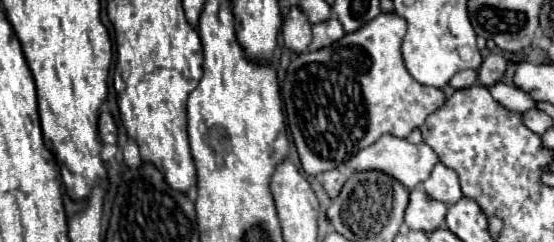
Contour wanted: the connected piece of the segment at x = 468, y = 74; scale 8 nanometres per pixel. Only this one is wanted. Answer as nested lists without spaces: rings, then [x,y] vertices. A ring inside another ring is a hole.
[[[459,71],[459,73],[449,81],[449,85],[451,85],[453,89],[465,89],[465,87],[475,85],[475,81],[477,81],[477,71]]]

